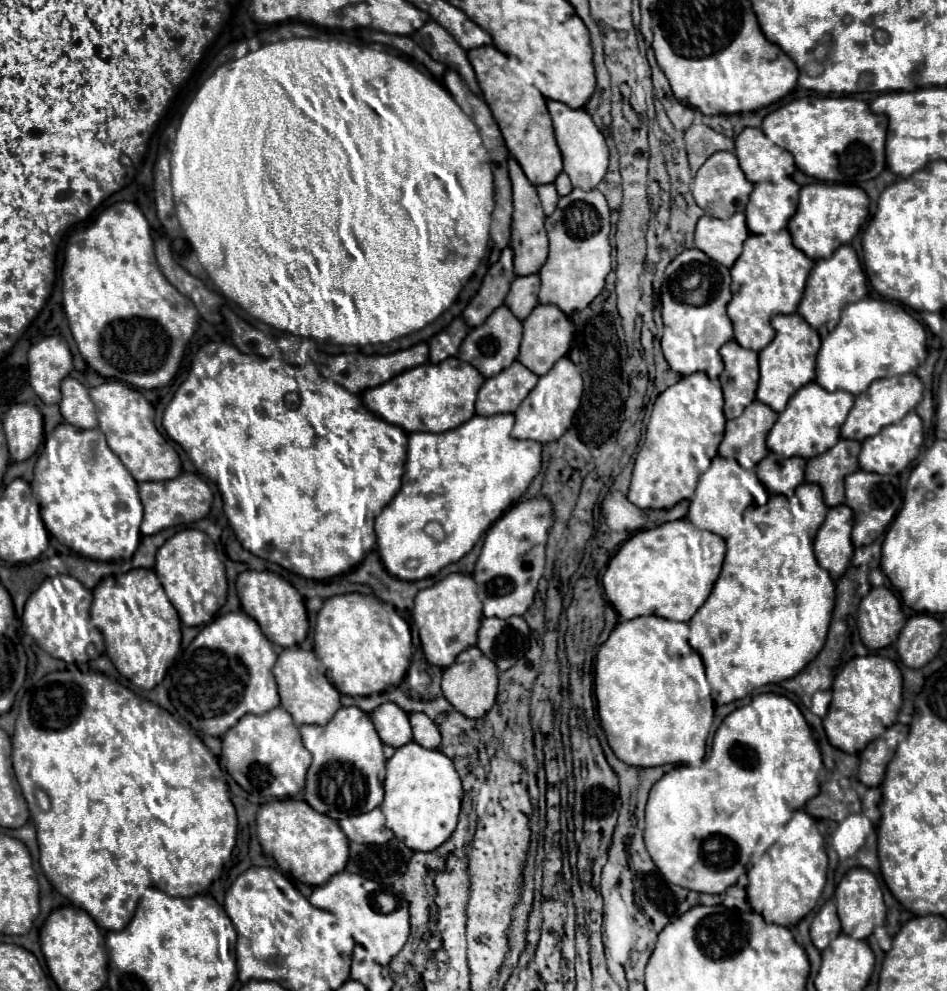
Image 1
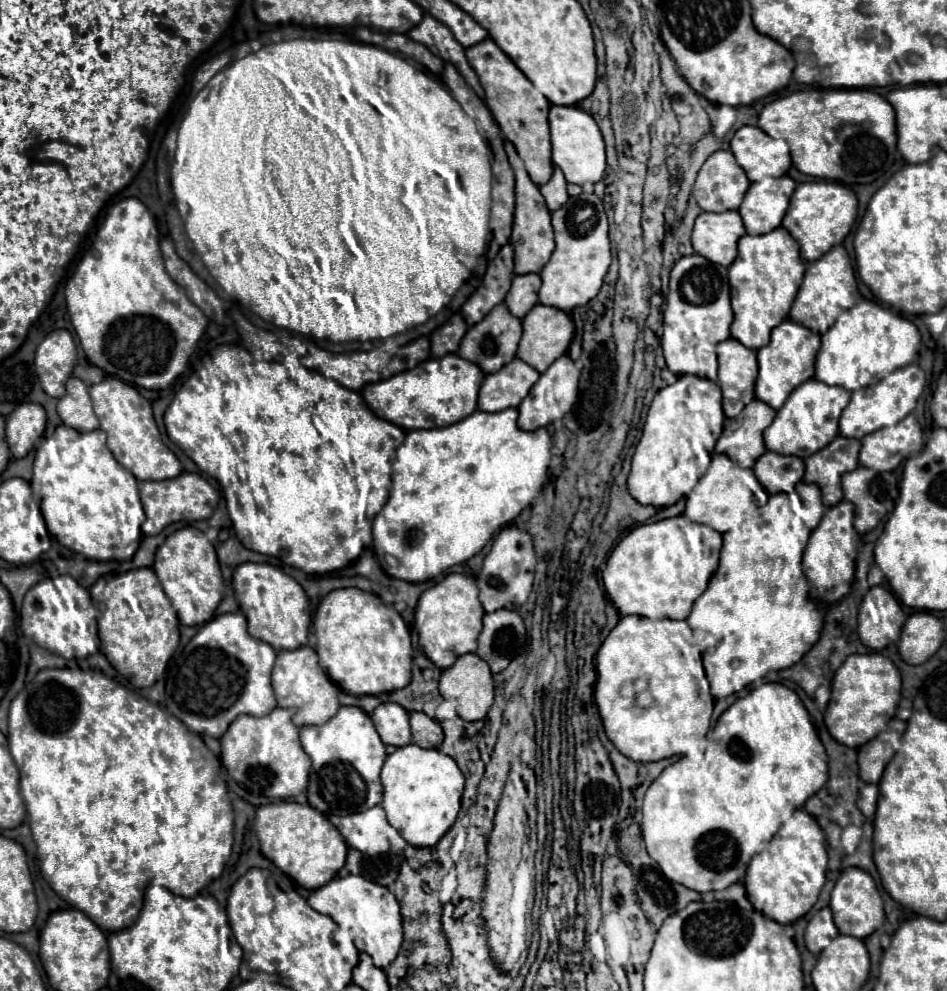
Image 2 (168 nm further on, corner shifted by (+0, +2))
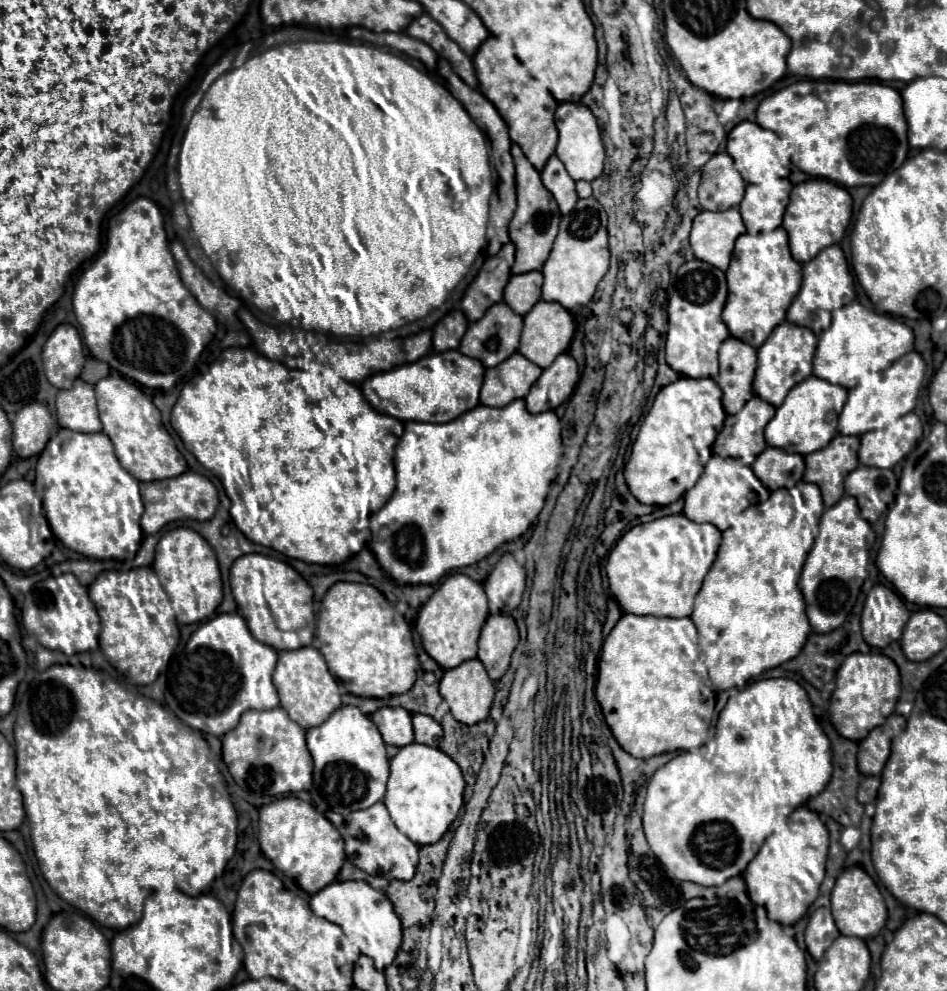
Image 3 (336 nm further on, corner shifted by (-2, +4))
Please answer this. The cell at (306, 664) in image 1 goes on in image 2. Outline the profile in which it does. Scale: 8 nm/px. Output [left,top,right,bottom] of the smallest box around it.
[272,645,340,725]

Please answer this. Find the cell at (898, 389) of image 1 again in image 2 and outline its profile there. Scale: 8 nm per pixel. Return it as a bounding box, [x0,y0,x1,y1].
[840,363,926,439]

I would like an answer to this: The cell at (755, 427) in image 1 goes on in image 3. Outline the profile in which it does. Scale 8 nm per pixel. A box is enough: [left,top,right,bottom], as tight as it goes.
[712,397,776,465]

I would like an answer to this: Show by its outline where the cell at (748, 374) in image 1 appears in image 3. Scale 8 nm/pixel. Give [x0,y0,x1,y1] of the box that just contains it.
[718,337,758,415]

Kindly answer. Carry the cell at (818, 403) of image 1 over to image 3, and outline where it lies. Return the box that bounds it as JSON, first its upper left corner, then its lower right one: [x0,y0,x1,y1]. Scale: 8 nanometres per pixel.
[766,375,848,455]

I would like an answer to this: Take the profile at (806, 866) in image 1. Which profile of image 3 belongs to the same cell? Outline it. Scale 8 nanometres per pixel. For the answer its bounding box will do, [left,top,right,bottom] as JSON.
[742,807,828,925]

